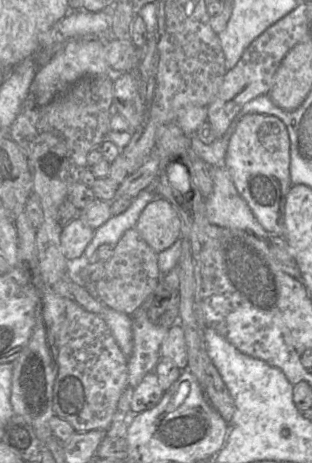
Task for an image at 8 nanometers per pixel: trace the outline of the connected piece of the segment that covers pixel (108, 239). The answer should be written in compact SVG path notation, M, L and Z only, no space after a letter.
M149 187L142 190L123 213L112 215L103 225L95 230L91 242L84 251L81 262L95 259L96 250L100 245L116 245L128 229L136 226L142 210L158 196L155 192L149 192Z

